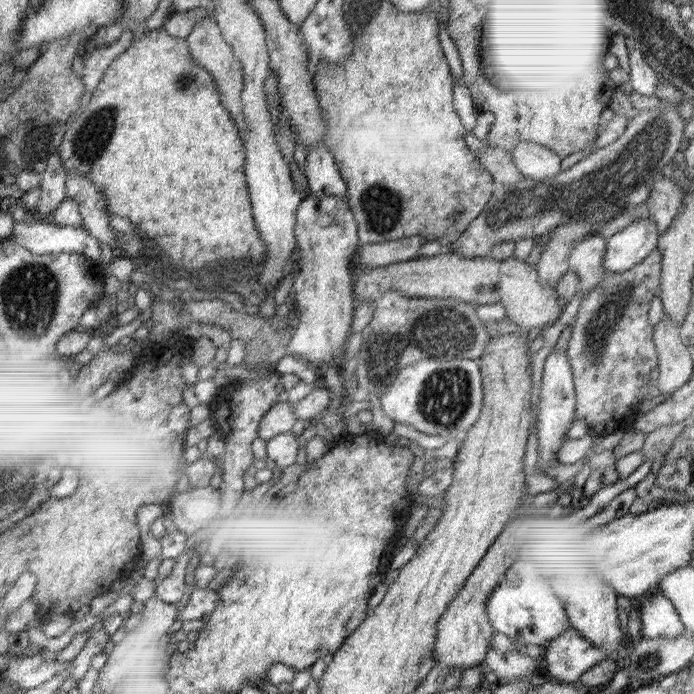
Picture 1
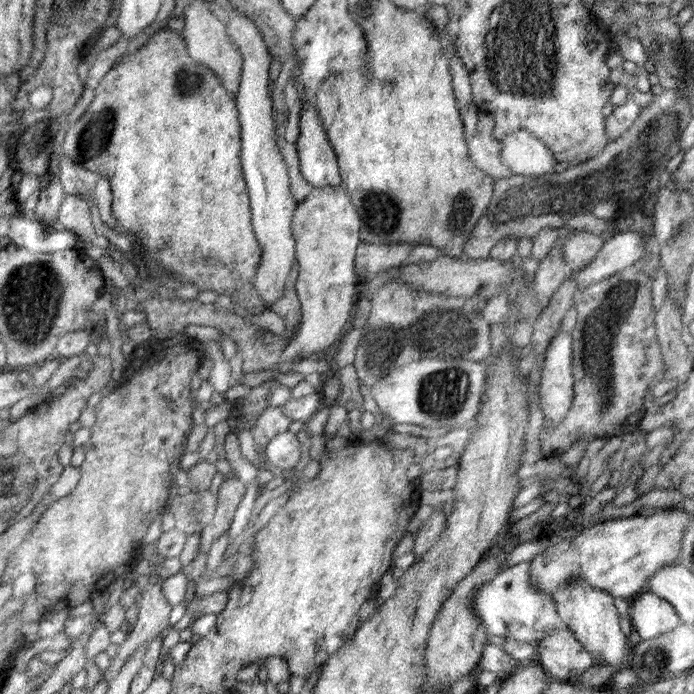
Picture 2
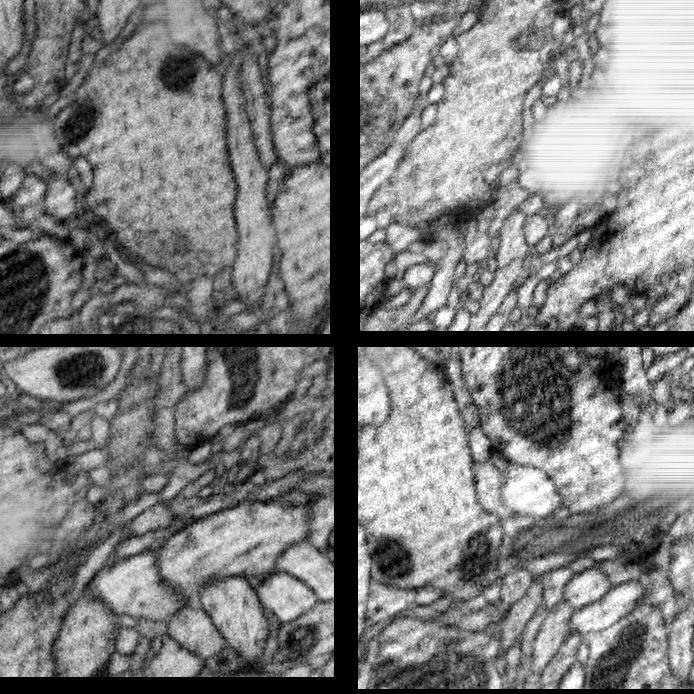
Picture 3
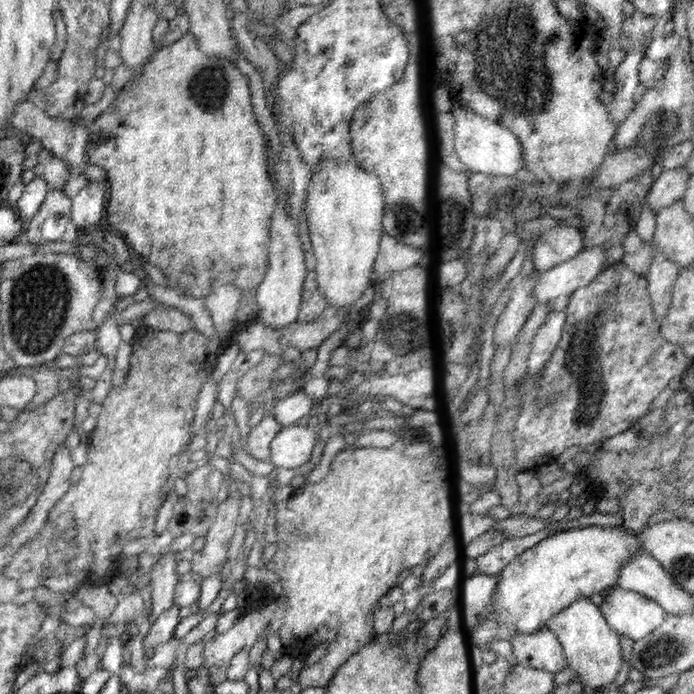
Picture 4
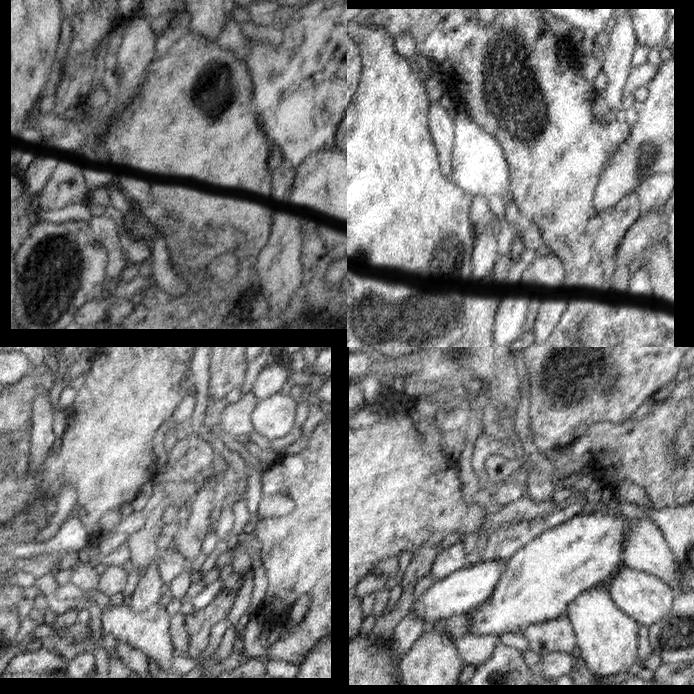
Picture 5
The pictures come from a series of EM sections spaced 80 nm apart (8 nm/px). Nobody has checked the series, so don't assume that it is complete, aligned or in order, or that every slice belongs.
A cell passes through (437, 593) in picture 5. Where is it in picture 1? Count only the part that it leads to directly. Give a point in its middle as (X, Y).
(524, 607)

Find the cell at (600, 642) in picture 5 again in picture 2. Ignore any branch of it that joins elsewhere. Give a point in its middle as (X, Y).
(590, 612)

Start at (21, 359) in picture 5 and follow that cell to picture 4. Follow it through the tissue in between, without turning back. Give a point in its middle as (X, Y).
(18, 392)

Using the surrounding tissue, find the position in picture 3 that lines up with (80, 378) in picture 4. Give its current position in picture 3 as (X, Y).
(435, 15)

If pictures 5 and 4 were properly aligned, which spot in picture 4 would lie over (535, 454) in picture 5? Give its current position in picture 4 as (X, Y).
(512, 475)

